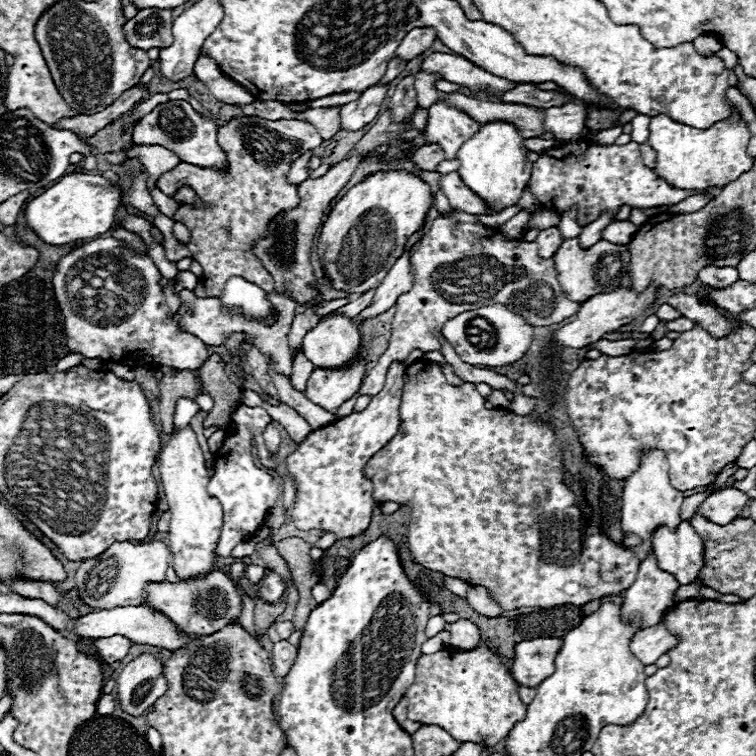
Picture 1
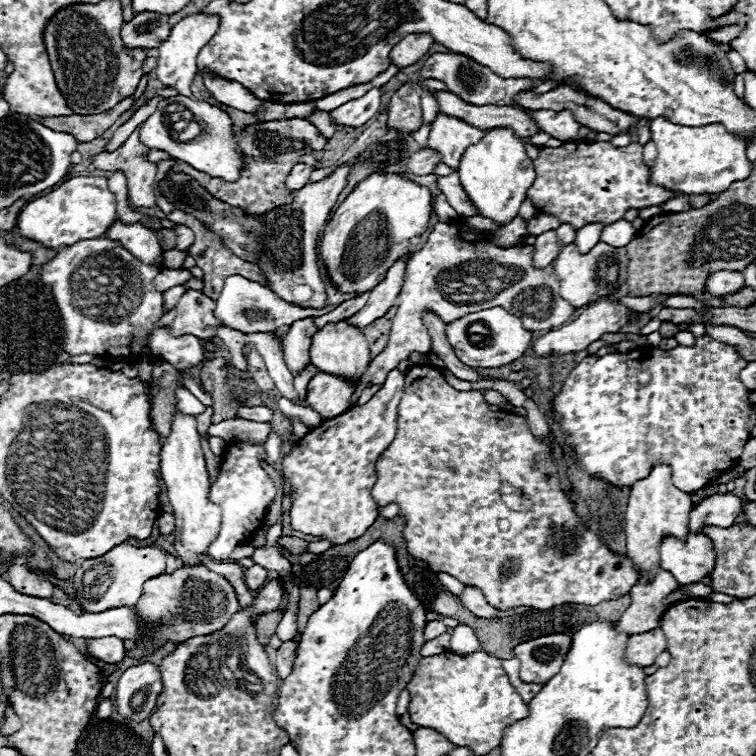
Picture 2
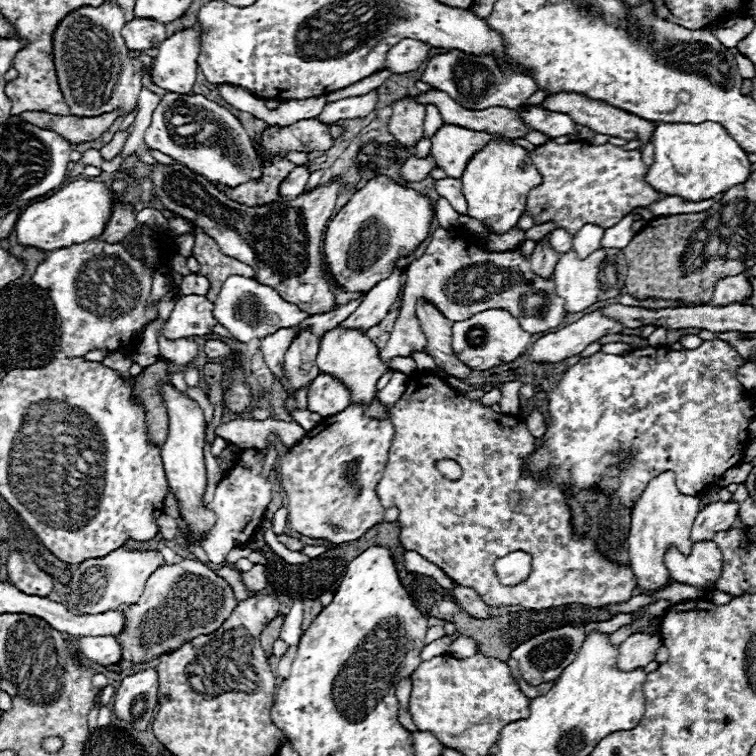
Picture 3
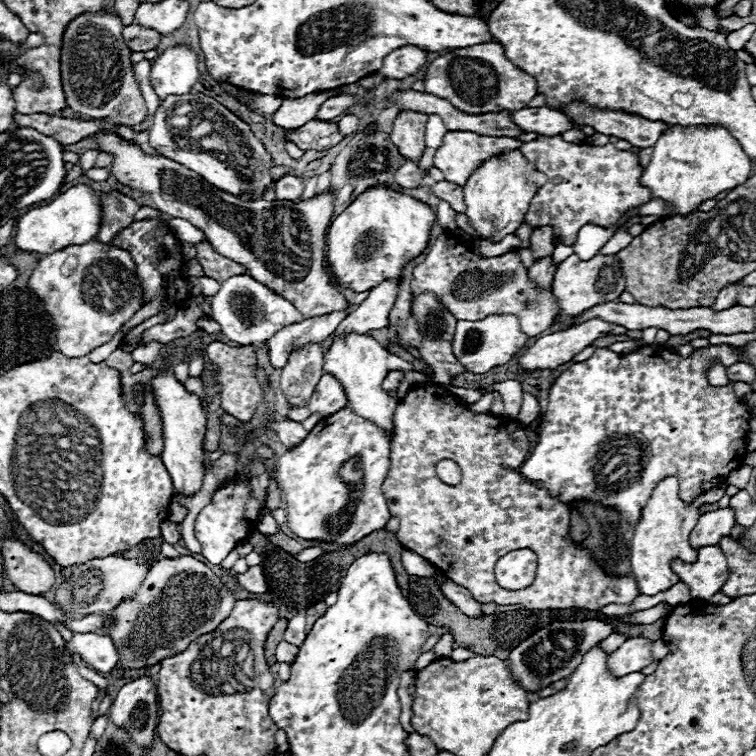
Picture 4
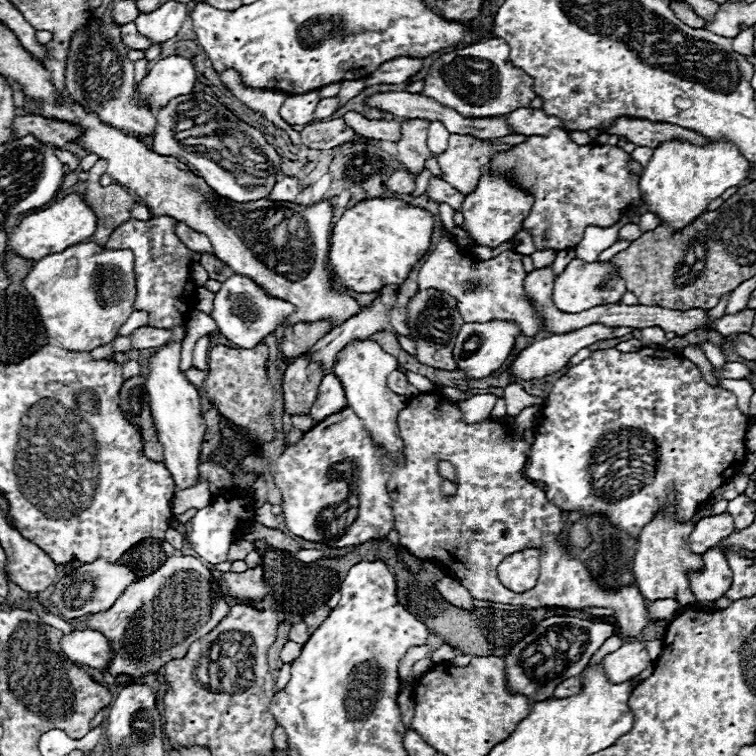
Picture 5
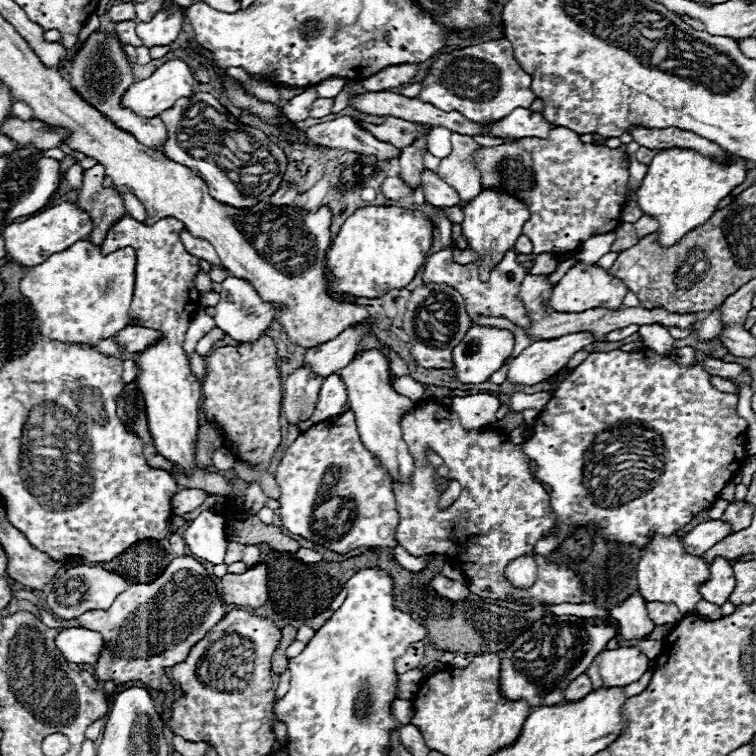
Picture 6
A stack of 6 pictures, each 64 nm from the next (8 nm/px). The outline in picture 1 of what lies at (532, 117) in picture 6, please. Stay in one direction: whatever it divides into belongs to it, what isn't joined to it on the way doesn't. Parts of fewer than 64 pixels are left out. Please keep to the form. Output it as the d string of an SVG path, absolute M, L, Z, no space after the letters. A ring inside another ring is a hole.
M564 104L560 108L544 110L544 128L554 134L556 140L574 142L584 128L584 108L580 104Z

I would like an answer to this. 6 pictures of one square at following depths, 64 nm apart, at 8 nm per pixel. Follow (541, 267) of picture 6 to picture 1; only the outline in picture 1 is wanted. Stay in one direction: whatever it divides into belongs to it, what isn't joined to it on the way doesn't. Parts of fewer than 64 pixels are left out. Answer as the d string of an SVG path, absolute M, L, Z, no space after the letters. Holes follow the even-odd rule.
M536 210L532 214L532 220L528 224L528 228L538 228L538 230L546 230L546 228L552 228L552 226L558 226L560 224L560 216L552 210Z

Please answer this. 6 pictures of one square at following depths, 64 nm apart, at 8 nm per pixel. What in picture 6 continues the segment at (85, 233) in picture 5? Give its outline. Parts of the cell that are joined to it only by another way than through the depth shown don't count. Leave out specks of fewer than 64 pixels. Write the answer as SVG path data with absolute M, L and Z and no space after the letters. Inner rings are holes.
M62 202L44 212L38 212L36 216L30 216L24 222L12 222L8 228L4 228L2 238L8 256L26 270L30 270L48 260L48 256L72 246L76 240L86 240L90 232L92 232L92 220L88 212L80 210L76 204Z

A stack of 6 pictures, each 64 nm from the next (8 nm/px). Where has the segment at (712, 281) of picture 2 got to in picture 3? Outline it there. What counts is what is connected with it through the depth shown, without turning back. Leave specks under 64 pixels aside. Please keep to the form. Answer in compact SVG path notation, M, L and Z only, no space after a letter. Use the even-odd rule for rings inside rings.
M744 274L740 276L730 276L730 278L724 278L720 282L716 282L716 288L714 288L714 296L712 296L712 302L716 306L724 306L724 304L742 304L744 300L748 300L752 296L752 286L750 282L746 280Z

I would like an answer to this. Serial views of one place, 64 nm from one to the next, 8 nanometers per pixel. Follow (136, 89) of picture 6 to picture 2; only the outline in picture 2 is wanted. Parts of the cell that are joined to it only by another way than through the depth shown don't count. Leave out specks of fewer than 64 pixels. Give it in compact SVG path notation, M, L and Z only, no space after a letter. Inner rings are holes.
M200 12L200 14L194 14L194 16L188 16L188 18L184 18L182 22L178 22L178 24L172 28L170 36L166 38L166 42L162 42L162 44L158 46L158 50L160 50L158 62L156 62L158 80L160 80L164 86L174 88L174 90L178 90L180 94L196 100L192 92L190 92L190 84L192 84L194 76L198 74L196 58L198 58L200 48L216 34L216 28L218 28L218 16L204 16L202 12Z

